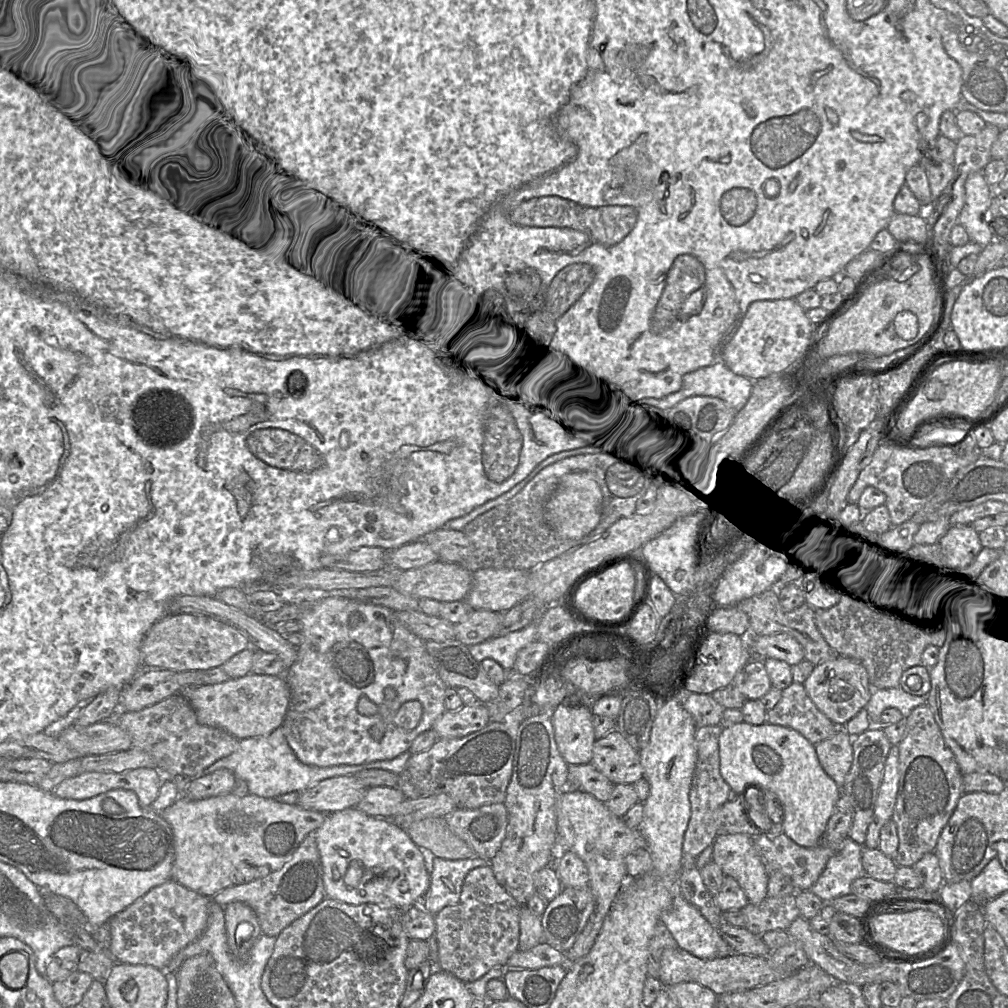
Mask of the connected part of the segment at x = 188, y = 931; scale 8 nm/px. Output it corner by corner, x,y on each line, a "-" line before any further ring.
167,881
108,921
111,941
107,951
116,963
150,965
165,970
175,954
203,934
210,900
175,881

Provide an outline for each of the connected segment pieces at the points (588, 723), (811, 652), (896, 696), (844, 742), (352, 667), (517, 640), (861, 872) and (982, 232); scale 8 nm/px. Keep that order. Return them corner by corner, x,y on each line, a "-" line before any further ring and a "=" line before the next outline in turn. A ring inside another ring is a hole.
561,703
553,711
552,723
559,753
566,763
590,763
596,741
590,707
=
775,587
744,599
735,604
735,606
747,614
750,623
750,633
752,635
771,636
788,634
795,638
801,645
804,651
804,659
815,666
839,656
837,651
826,642
818,630
814,620
815,609
805,603
793,611
785,611
780,604
779,593
=
870,683
871,698
866,705
872,725
879,725
883,711
887,708
898,709
904,718
918,706
927,703
927,696
915,696
905,692
901,686
879,689
=
844,728
815,745
821,766
842,789
853,761
852,738
=
339,641
329,650
329,662
347,683
365,687
374,679
374,669
365,648
355,641
=
538,621
508,634
490,639
469,647
473,658
482,662
490,658
498,662
508,673
513,672
516,655
523,647
537,640
=
850,837
845,838
842,849
828,860
810,891
825,903
851,894
852,882
867,875
862,865
862,851
862,845
=
982,172
968,176
965,182
965,204
959,214
958,223
966,230
971,242
985,247
993,240
987,223
987,213
995,189
985,180

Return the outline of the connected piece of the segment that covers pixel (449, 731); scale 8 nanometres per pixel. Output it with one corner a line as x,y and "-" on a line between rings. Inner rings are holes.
486,704
463,705
456,711
445,711
433,724
439,738
461,738
481,730
490,723

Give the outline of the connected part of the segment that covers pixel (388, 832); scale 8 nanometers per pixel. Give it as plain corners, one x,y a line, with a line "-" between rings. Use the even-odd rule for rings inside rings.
351,807
326,814
315,835
323,868
326,897
351,905
374,903
381,907
395,907
405,911
421,901
429,888
430,873
426,870
419,847
409,837
405,828
390,819
372,817
357,807

